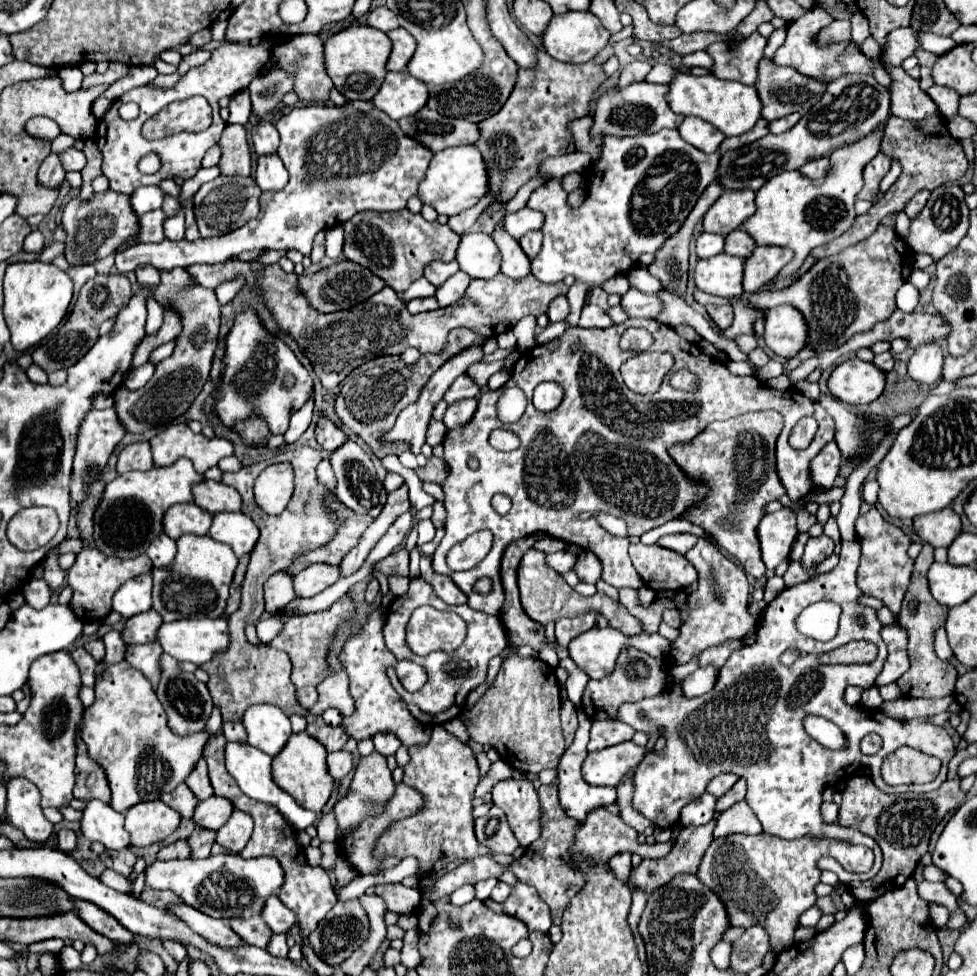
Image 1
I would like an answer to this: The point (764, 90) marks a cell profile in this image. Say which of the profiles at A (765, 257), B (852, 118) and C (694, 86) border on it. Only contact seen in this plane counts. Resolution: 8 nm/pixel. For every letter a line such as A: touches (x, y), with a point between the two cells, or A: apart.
A: apart
B: touches (818, 100)
C: touches (760, 100)

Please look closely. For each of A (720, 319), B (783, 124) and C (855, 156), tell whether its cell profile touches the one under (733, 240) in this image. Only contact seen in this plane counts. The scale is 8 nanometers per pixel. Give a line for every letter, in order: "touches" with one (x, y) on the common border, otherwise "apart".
A: apart
B: apart
C: touches (750, 235)

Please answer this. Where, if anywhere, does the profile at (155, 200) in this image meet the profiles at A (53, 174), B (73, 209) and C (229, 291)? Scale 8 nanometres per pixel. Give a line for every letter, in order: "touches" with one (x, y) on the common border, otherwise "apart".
A: apart
B: touches (132, 207)
C: apart

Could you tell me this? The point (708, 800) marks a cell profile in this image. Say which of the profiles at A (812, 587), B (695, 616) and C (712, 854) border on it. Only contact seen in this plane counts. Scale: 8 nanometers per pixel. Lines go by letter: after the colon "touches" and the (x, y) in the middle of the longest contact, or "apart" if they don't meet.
A: touches (689, 803)
B: apart
C: apart

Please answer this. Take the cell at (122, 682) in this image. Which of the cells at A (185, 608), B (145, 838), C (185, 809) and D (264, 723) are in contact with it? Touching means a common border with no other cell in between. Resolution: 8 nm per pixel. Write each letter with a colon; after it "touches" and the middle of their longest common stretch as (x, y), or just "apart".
A: apart
B: touches (141, 801)
C: touches (172, 790)
D: apart

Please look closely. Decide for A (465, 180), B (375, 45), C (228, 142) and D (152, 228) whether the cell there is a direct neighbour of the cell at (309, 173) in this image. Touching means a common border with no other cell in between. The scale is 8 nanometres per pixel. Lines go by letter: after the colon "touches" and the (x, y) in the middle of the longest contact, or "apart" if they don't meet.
A: touches (425, 173)
B: touches (358, 100)
C: apart
D: touches (150, 242)

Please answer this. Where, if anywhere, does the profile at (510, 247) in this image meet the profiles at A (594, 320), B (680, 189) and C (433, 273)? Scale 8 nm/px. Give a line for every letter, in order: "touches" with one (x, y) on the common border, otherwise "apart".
A: apart
B: touches (530, 267)
C: apart

